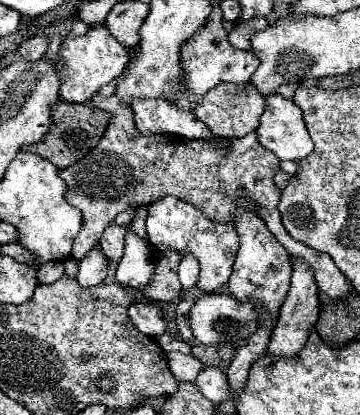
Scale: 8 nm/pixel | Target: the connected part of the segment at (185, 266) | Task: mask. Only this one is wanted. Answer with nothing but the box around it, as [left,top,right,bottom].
[180,255,198,291]

